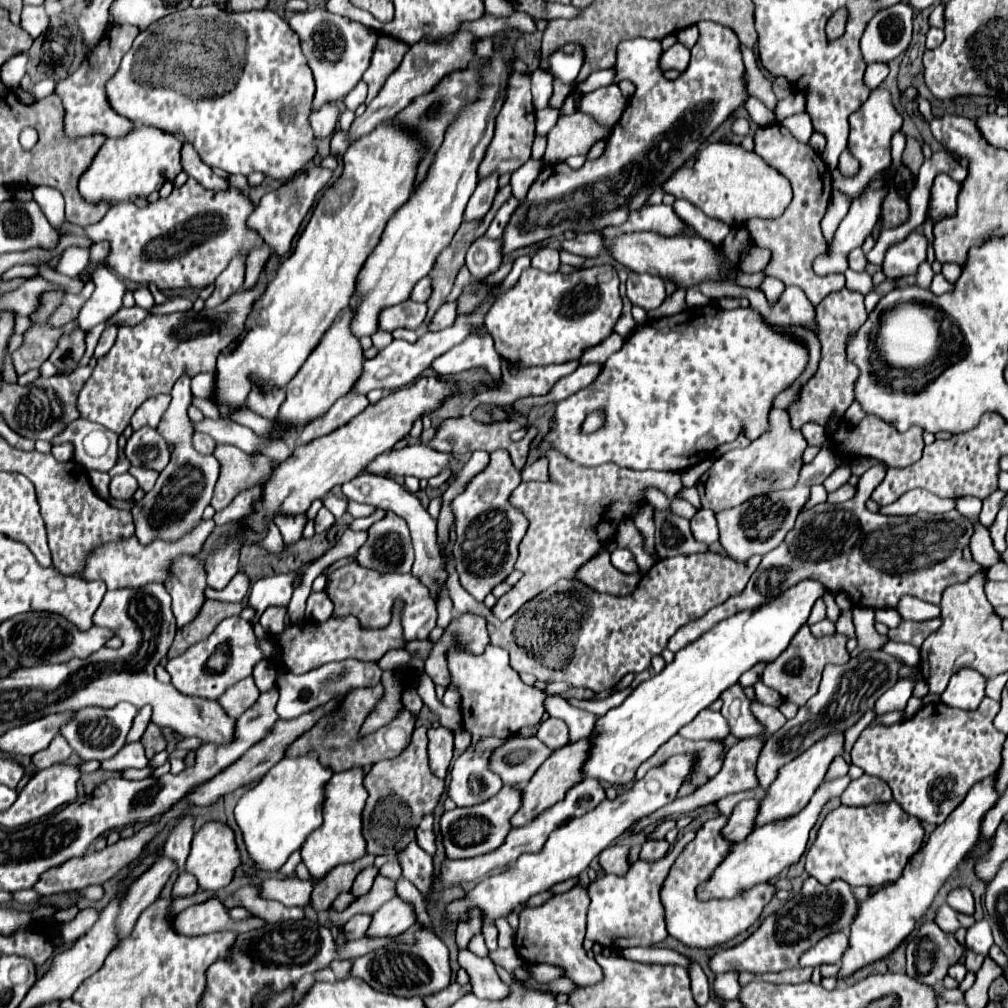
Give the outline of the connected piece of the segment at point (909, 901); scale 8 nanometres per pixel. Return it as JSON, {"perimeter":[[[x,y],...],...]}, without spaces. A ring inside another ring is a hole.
{"perimeter":[[[995,775],[985,777],[983,781],[973,785],[963,803],[931,833],[929,841],[909,859],[901,879],[879,887],[871,897],[859,903],[859,911],[851,921],[849,949],[845,951],[839,979],[849,977],[849,973],[861,969],[867,963],[887,957],[915,929],[915,923],[921,921],[939,887],[953,873],[953,869],[967,855],[967,851],[977,843],[981,833],[981,821],[985,813],[997,803],[997,799],[999,793],[995,789]]]}

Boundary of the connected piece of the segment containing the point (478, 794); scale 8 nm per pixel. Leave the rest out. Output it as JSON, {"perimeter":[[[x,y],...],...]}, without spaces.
{"perimeter":[[[483,737],[455,759],[449,797],[457,803],[457,807],[477,805],[499,793],[503,783],[501,777],[489,769],[489,757],[493,755],[493,749],[505,745],[505,741],[507,739],[499,737]]]}

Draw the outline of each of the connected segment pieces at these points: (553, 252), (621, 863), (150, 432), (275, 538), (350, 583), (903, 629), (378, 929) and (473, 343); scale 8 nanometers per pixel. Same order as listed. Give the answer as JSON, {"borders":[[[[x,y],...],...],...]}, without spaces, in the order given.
{"borders":[[[[541,249],[533,255],[531,267],[541,269],[545,273],[555,273],[559,269],[559,251],[557,249]]],[[[609,845],[609,849],[603,849],[599,853],[599,865],[601,865],[601,869],[605,873],[613,873],[613,875],[625,873],[625,869],[629,869],[627,853],[629,853],[627,845]]],[[[143,427],[135,431],[125,447],[125,457],[131,465],[147,465],[149,469],[155,469],[161,473],[169,463],[169,445],[167,441],[151,427]]],[[[271,523],[271,525],[269,525],[269,535],[265,537],[265,549],[271,551],[271,553],[281,553],[283,547],[285,547],[283,537],[281,537],[279,529],[275,527],[275,523]]],[[[355,561],[343,565],[335,573],[329,575],[329,585],[327,585],[327,595],[333,599],[335,605],[335,615],[345,615],[345,613],[355,613],[355,617],[361,621],[365,627],[381,627],[389,623],[389,613],[393,607],[395,599],[401,599],[405,603],[403,609],[403,635],[407,641],[417,638],[428,638],[429,633],[435,629],[437,621],[437,609],[435,601],[429,597],[425,585],[417,581],[417,577],[409,575],[377,575],[371,573],[371,569],[361,569]]],[[[939,617],[937,619],[929,619],[929,621],[923,621],[923,623],[915,623],[915,621],[901,621],[899,627],[895,629],[889,629],[887,631],[887,637],[891,641],[899,641],[899,643],[911,643],[911,645],[921,645],[929,633],[935,631],[935,621],[939,623]]],[[[393,897],[385,905],[381,905],[373,917],[371,925],[365,933],[365,937],[399,937],[405,933],[411,925],[415,923],[415,913],[413,907],[407,905],[405,901]]],[[[489,333],[467,337],[461,345],[455,345],[431,363],[431,369],[439,375],[455,375],[471,367],[485,367],[495,379],[501,377],[501,357],[493,349]]]]}

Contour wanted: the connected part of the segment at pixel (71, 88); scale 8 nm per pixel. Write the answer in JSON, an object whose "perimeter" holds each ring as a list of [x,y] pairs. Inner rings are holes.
{"perimeter":[[[109,19],[107,31],[103,33],[101,41],[85,53],[85,59],[79,69],[57,83],[55,93],[61,97],[67,111],[65,133],[69,133],[69,137],[85,137],[93,133],[103,133],[107,137],[123,137],[125,133],[129,133],[129,129],[133,129],[131,121],[125,121],[125,117],[109,109],[109,103],[105,101],[105,81],[109,81],[109,77],[117,71],[123,55],[131,49],[131,43],[139,35],[139,31],[141,29],[135,25],[117,25],[113,19]]]}

